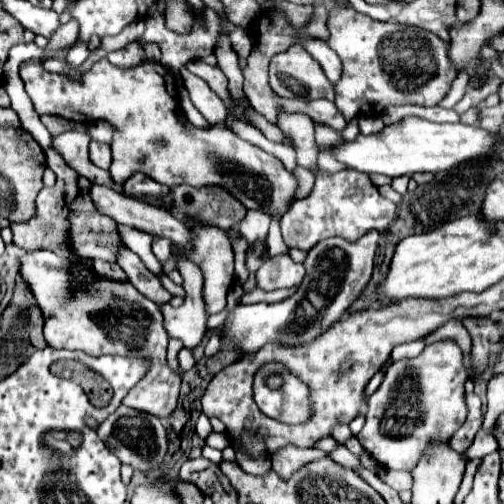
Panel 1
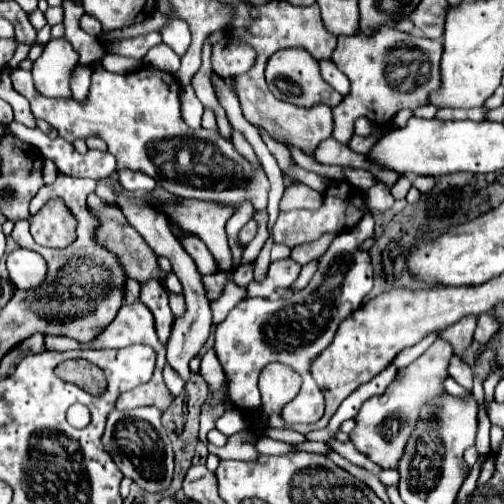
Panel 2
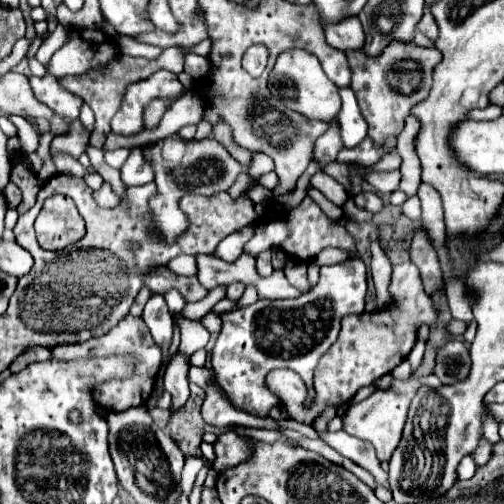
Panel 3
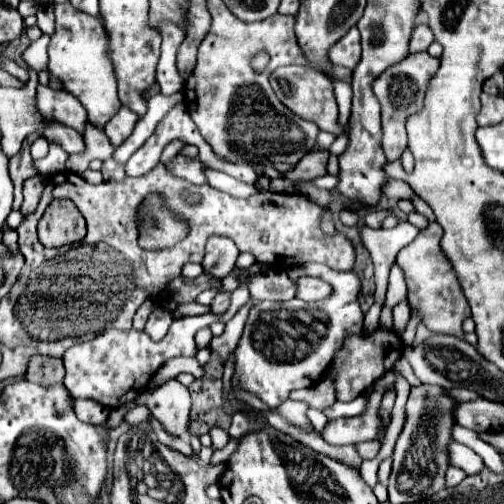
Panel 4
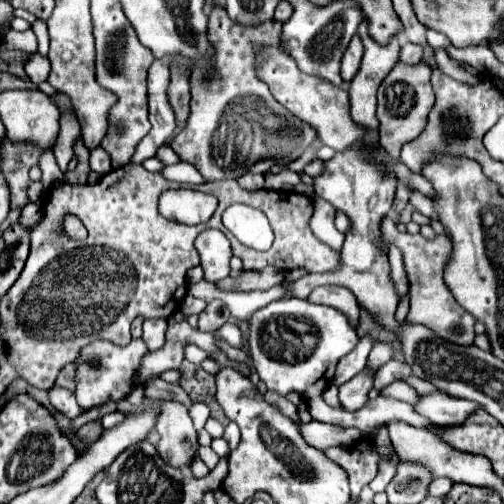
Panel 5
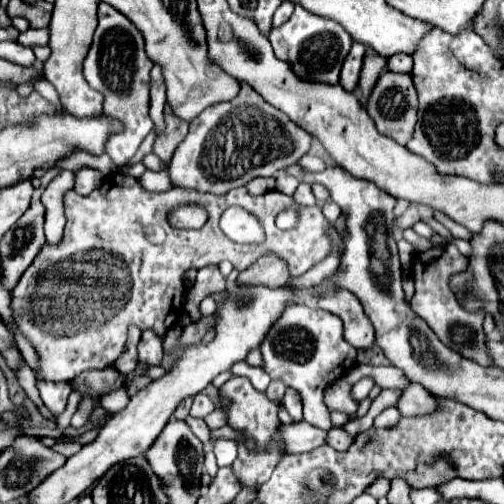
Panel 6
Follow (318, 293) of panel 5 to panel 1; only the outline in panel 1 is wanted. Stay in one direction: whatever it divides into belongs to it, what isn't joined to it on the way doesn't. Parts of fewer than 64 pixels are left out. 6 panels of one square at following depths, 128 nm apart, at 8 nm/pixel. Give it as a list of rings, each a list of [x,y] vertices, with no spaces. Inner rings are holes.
[[[278,254],[268,258],[256,272],[258,288],[276,290],[276,288],[294,288],[300,286],[304,278],[304,266],[294,262],[288,254]]]

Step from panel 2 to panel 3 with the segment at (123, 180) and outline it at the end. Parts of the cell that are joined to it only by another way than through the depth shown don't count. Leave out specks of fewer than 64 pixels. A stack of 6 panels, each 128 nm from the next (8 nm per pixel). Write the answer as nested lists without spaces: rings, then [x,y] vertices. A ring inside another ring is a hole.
[[[134,148],[128,156],[128,160],[124,162],[124,166],[120,168],[122,180],[126,186],[144,186],[148,182],[154,180],[152,176],[152,168],[150,164],[144,160],[144,156],[140,154],[138,148]]]

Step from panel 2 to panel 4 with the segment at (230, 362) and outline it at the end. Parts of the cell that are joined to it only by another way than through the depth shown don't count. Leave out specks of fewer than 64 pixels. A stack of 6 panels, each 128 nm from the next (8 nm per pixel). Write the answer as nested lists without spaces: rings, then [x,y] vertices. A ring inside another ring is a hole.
[[[326,266],[332,274],[332,294],[318,302],[258,302],[252,306],[244,332],[232,352],[236,364],[232,374],[232,388],[258,396],[266,406],[276,408],[294,388],[310,388],[316,384],[334,352],[340,348],[346,332],[360,332],[364,312],[358,302],[360,278],[354,270],[340,272]]]

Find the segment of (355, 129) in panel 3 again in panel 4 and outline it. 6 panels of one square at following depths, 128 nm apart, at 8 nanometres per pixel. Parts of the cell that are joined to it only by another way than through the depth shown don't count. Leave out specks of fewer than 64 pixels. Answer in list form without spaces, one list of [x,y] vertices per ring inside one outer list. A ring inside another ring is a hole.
[[[346,126],[344,134],[342,134],[342,136],[338,136],[338,138],[334,140],[334,144],[330,146],[330,152],[332,152],[332,154],[336,154],[336,156],[340,156],[340,154],[346,150],[346,146],[348,146],[348,136],[350,136],[350,128]]]

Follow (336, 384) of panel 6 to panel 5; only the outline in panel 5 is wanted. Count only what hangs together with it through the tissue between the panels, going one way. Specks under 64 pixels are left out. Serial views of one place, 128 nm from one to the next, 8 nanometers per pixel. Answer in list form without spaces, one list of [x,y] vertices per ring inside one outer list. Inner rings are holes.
[[[364,368],[352,380],[338,387],[341,405],[346,410],[358,410],[368,400],[368,392],[372,386],[374,386],[374,374],[370,372],[370,368]]]

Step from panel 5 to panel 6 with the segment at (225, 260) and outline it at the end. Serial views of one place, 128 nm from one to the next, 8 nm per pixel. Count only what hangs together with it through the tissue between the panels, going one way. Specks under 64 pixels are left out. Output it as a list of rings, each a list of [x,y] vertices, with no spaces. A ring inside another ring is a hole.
[[[216,264],[200,268],[198,276],[196,276],[196,282],[184,294],[184,306],[186,306],[188,314],[192,316],[192,320],[200,318],[200,312],[198,312],[200,300],[204,300],[210,294],[222,292],[224,288],[226,288],[226,278],[222,276],[222,272],[220,272],[220,268]]]

